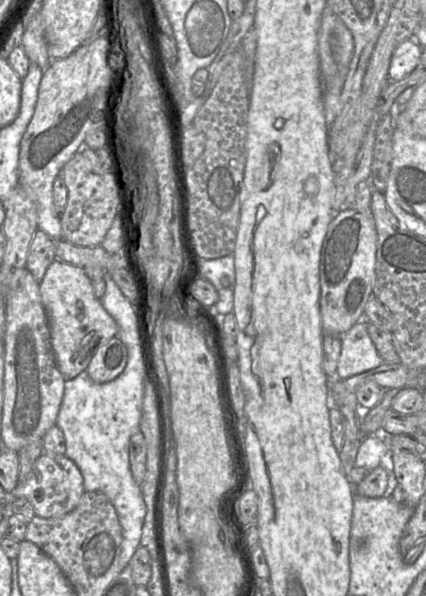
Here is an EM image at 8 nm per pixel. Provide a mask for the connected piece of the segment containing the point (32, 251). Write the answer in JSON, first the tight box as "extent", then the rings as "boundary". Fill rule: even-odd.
{"extent":[26,229,56,283],"boundary":[[[37,229],[30,244],[26,268],[38,283],[42,281],[48,267],[56,259],[55,245],[55,240]]]}

